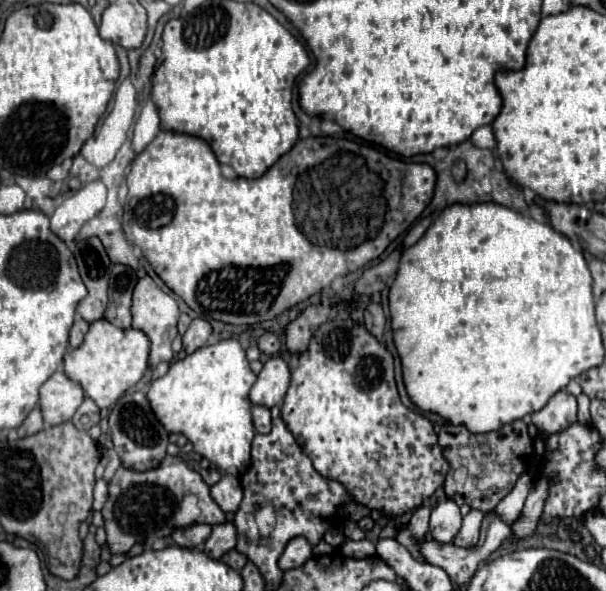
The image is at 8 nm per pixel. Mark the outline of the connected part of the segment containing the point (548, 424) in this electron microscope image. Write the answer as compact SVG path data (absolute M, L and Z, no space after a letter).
M559 391L541 411L533 413L531 419L533 425L545 435L561 433L577 421L577 401L571 393Z

